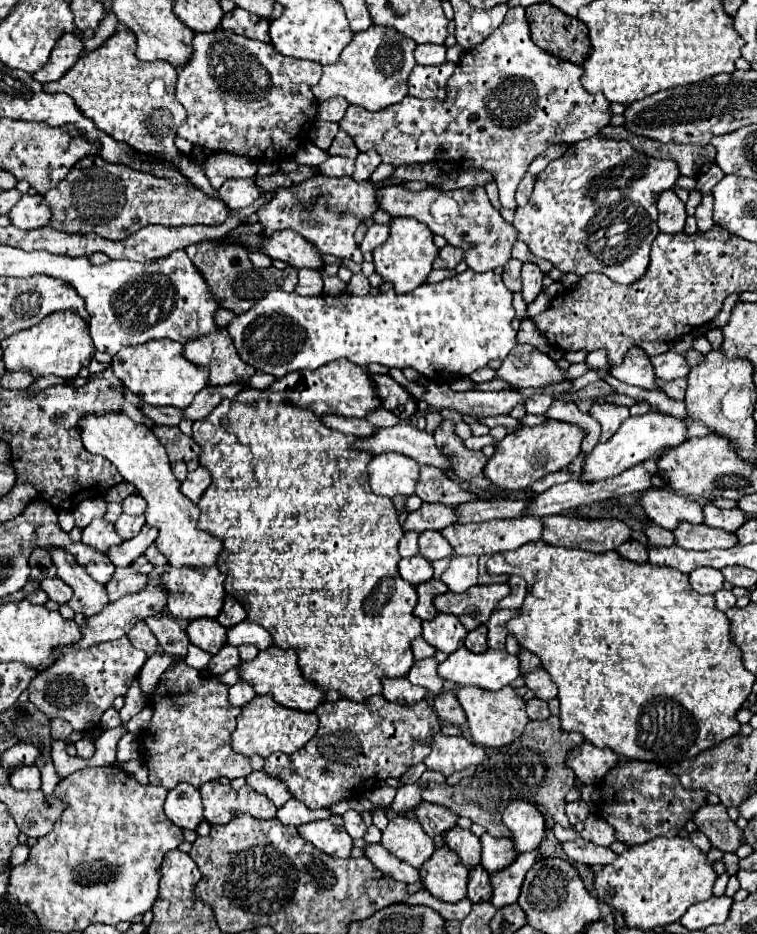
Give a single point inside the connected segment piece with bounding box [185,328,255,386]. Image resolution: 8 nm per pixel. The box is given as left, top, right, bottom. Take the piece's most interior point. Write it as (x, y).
(216, 352)

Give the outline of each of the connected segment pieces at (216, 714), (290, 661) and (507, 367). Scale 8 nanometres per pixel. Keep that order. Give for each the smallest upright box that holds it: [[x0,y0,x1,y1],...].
[[141,662,253,790],[239,646,325,712],[495,344,565,388]]

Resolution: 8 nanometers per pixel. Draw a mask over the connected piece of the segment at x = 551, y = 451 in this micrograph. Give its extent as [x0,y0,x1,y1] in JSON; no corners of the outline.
[483,420,583,490]

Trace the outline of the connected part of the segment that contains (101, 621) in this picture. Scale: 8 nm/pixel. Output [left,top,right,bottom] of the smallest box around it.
[63,588,167,652]

